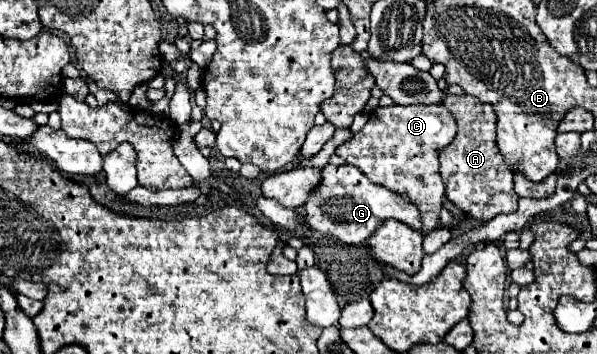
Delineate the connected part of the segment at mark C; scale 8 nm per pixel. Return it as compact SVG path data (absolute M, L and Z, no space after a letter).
M441 104L435 106L385 106L385 108L375 108L375 112L369 116L367 124L363 126L361 132L353 134L351 140L345 144L337 146L335 154L343 158L347 164L357 166L373 184L381 184L397 194L407 194L411 202L419 208L421 222L423 222L423 234L429 234L435 230L439 222L439 210L443 206L445 198L445 184L439 174L439 152L453 140L457 132L455 118L451 118L449 110L445 110Z

